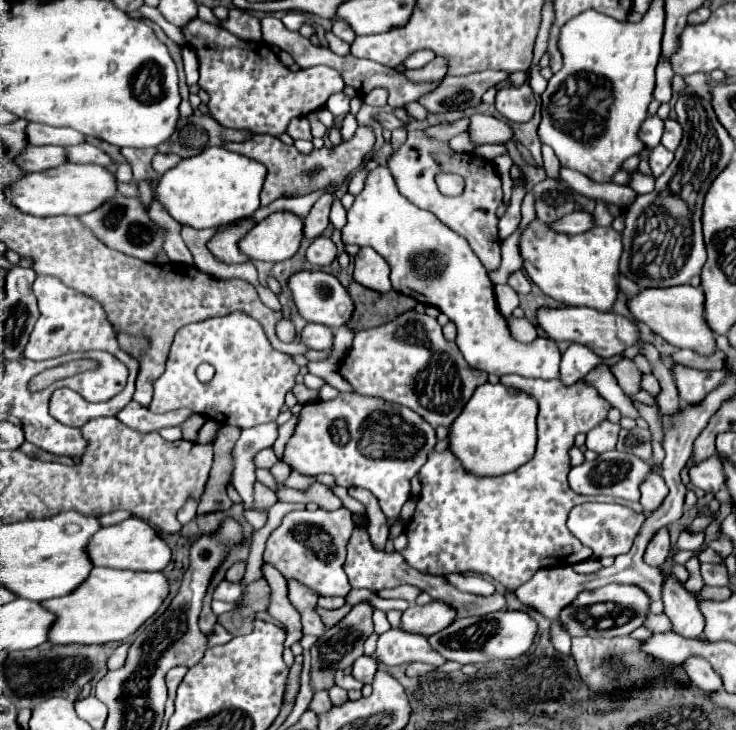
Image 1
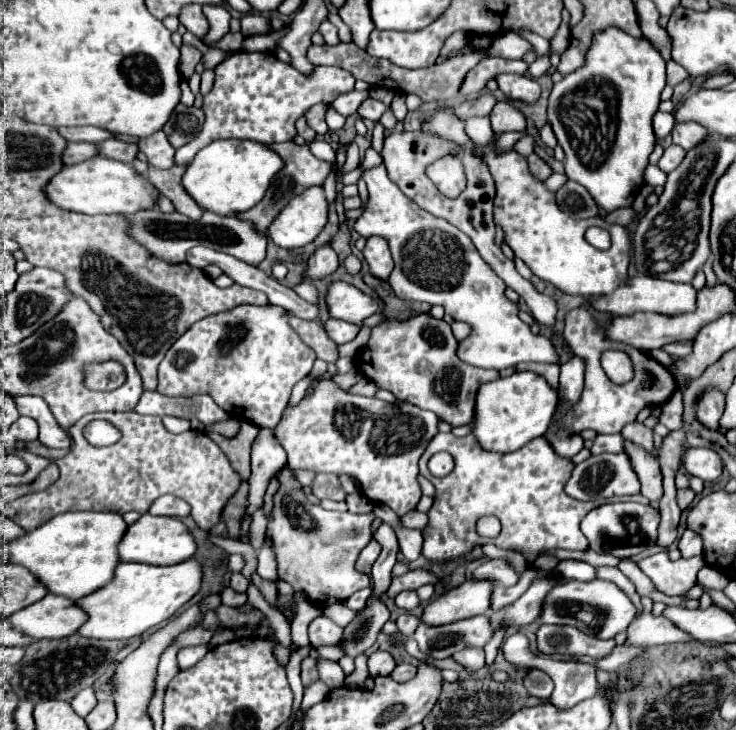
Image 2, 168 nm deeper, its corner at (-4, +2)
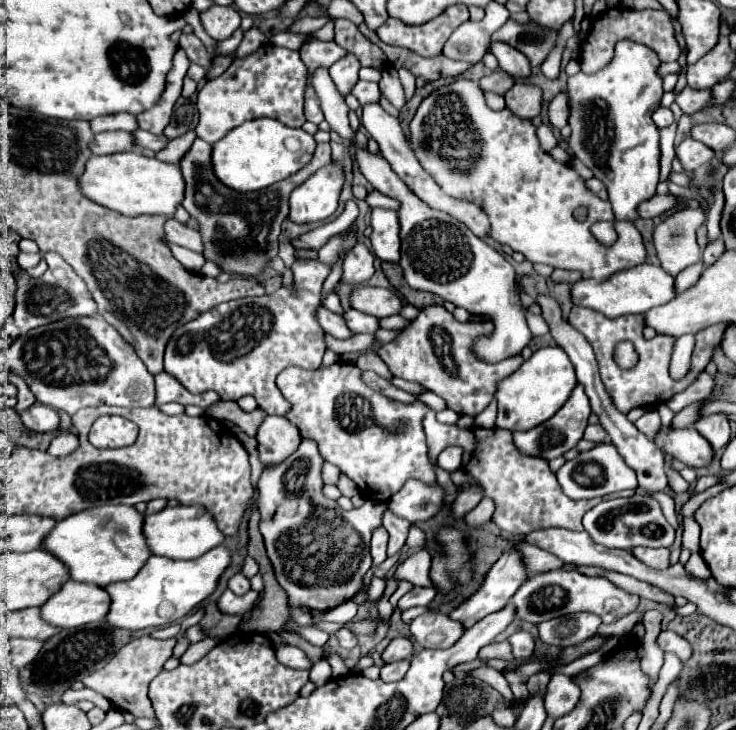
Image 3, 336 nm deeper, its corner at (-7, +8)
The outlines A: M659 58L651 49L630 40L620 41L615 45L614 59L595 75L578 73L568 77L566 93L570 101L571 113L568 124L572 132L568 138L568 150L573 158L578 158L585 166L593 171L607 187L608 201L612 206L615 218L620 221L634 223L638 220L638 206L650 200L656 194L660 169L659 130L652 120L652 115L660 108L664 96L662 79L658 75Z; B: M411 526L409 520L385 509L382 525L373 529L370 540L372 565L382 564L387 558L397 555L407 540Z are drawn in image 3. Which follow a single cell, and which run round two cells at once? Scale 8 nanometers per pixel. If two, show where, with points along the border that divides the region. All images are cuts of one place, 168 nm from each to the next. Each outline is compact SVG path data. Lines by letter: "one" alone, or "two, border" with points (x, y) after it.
A: one
B: two, border (382, 524), (388, 533), (386, 553), (389, 557)

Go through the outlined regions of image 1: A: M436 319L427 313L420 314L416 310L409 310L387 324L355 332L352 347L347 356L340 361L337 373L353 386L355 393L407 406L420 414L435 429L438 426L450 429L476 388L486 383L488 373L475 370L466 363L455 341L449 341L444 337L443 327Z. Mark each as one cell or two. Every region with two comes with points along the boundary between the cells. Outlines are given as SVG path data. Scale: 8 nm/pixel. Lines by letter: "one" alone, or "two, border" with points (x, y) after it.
A: one

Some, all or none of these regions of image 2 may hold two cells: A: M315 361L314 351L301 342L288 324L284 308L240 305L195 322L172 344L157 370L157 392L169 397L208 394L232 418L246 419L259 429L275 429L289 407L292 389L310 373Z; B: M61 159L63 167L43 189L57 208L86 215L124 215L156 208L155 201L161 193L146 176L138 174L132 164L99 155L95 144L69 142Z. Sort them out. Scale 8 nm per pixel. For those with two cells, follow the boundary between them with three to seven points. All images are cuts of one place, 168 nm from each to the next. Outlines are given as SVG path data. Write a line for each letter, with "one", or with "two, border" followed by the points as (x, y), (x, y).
A: one
B: two, border (98, 154), (75, 163), (63, 165)

